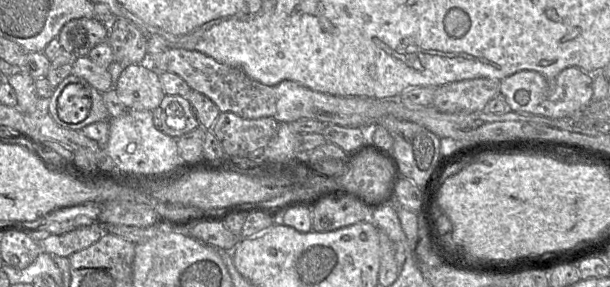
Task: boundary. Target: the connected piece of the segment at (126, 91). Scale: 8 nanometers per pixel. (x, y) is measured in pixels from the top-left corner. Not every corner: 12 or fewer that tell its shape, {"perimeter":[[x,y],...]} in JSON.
{"perimeter":[[146,61],[125,67],[114,88],[134,111],[153,111],[165,96]]}

